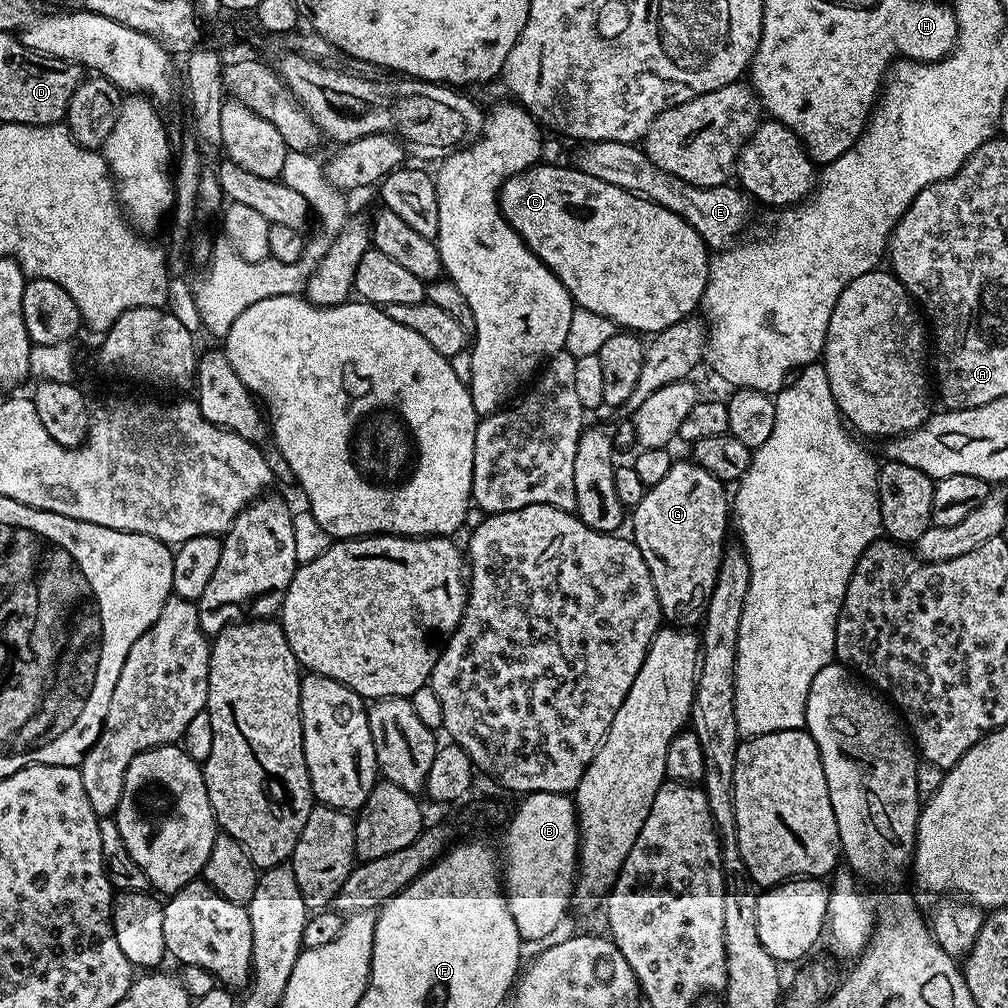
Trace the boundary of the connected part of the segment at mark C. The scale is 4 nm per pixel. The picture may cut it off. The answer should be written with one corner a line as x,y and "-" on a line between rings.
541,162
535,168
527,168
524,172
514,174
500,188
500,211
508,219
510,227
523,238
524,245
560,279
562,286
566,286
576,308
585,308
594,314
602,314
621,329
631,330
636,334
661,332
674,326
674,322
687,320
697,311
700,299
704,297
704,287
708,281
710,249
698,234
698,230
694,230
694,226
690,226
690,222
686,222
678,214
666,210
666,206
658,206
644,196
635,196
632,192
622,190
618,186
610,186
610,182
602,182
602,178
594,178
575,166
559,168
556,164

